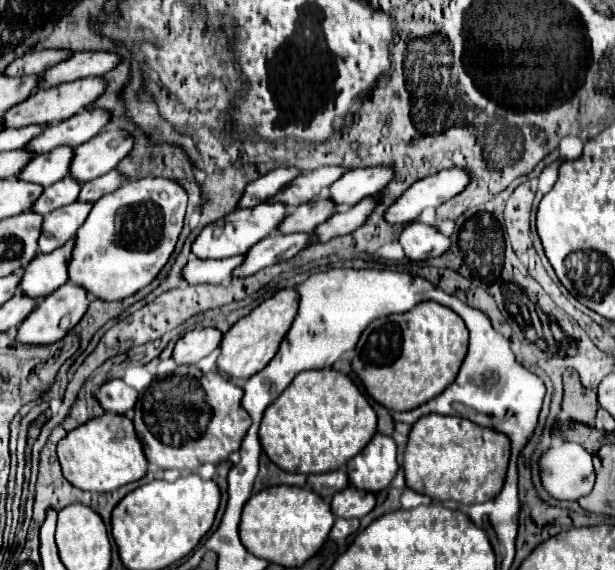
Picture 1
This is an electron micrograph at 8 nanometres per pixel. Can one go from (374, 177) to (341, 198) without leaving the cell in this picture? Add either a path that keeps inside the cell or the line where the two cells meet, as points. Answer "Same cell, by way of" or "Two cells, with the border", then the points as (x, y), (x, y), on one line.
Same cell, by way of (363, 184)

